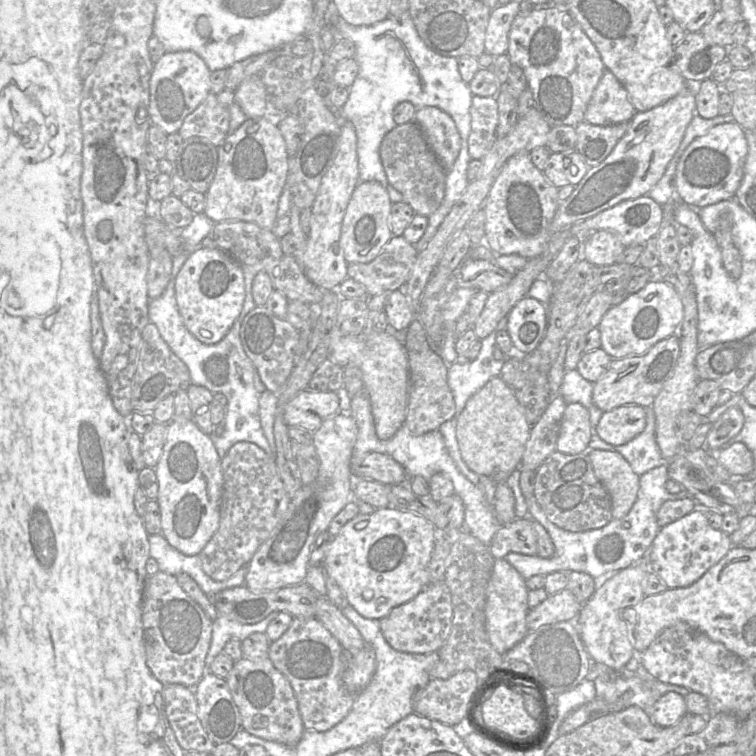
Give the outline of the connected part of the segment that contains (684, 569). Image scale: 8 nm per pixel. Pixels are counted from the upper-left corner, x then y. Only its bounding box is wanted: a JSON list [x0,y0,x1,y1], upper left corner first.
[640,507,732,588]

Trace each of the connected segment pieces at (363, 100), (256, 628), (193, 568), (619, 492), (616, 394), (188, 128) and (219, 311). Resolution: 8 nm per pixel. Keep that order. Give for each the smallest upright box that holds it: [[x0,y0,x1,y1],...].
[[329,9,473,253],[203,612,279,675],[148,534,248,596],[589,449,640,519],[593,335,680,412],[179,93,229,147],[175,248,245,345]]

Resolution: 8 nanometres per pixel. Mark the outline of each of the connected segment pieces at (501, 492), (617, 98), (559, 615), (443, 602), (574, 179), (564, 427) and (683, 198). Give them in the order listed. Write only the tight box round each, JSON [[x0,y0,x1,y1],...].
[[456,376,531,525],[584,69,637,126],[526,589,582,631],[380,581,453,654],[543,151,590,188],[556,403,592,454],[676,122,747,209]]

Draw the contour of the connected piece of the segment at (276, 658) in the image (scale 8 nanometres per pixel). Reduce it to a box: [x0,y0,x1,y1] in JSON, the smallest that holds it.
[268,617,356,732]

